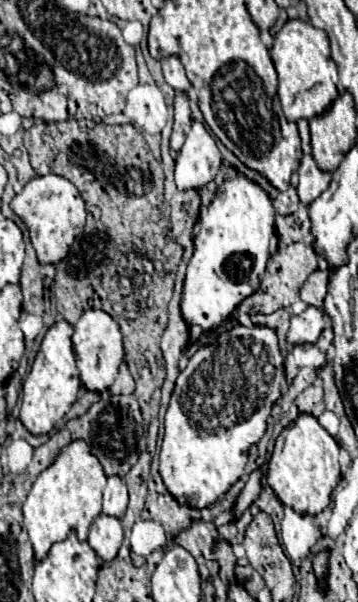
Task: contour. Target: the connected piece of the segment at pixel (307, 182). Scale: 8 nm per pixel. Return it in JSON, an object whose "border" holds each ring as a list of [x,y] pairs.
{"border":[[[303,154],[299,164],[299,198],[303,204],[311,204],[323,190],[327,190],[331,182],[331,172],[325,172],[317,166],[315,158],[311,154]]]}

